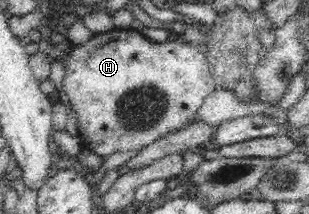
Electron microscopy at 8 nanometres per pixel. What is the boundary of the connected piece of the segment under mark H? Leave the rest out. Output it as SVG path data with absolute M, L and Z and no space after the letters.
M115 28L114 30L107 31L105 33L97 33L88 42L81 45L74 45L72 48L65 52L61 56L61 63L65 67L65 76L63 78L62 96L67 96L69 104L71 104L71 110L75 112L75 116L78 120L78 134L82 142L84 149L98 154L101 158L106 159L115 152L127 152L127 150L141 150L153 144L156 140L171 136L175 132L179 132L189 124L193 124L195 121L195 114L199 112L203 100L215 90L217 87L215 79L211 69L209 68L208 59L206 55L193 47L184 45L180 40L174 42L166 41L163 44L157 42L151 42L148 38L144 37L141 32L136 31L133 28Z

